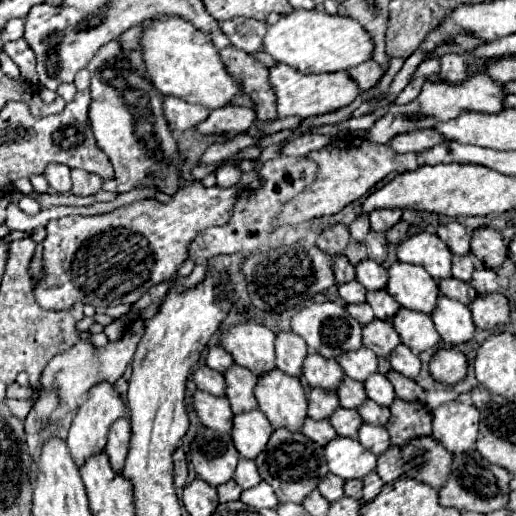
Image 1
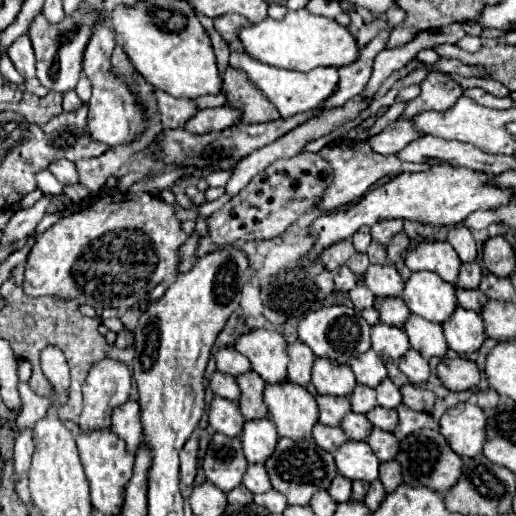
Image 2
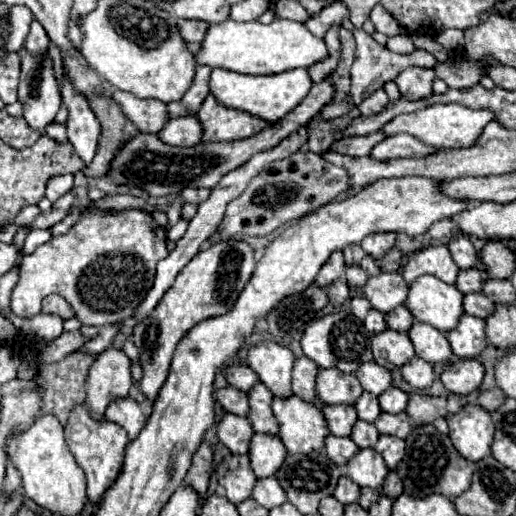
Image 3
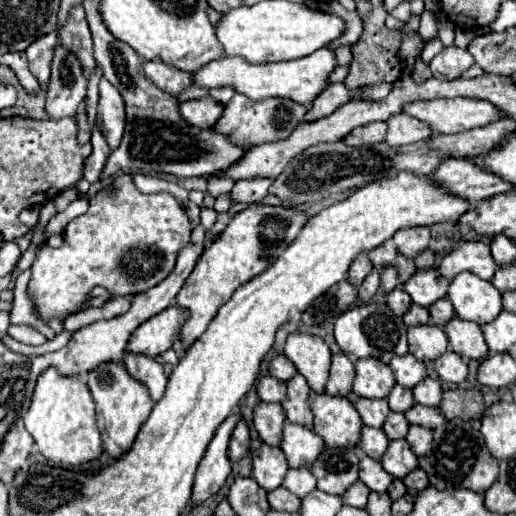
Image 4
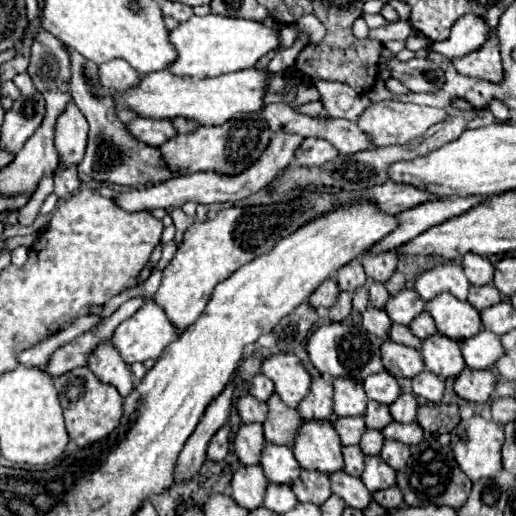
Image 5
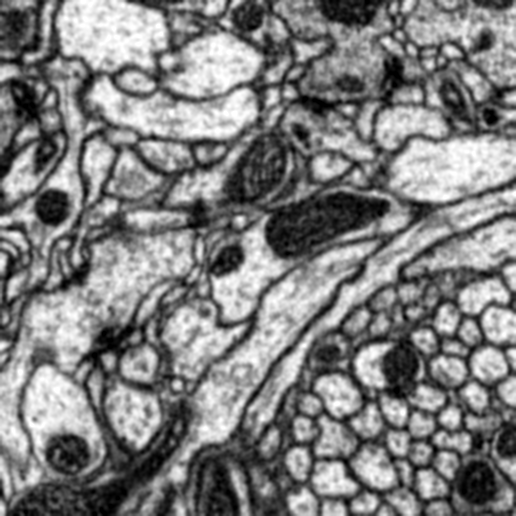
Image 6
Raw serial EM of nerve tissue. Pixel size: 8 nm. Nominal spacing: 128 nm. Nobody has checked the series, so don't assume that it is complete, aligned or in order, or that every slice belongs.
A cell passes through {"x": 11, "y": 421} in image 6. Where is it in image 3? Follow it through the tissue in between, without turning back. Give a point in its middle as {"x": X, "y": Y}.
{"x": 106, "y": 264}

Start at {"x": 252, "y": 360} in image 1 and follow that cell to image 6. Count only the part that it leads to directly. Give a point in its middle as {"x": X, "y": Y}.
{"x": 342, "y": 396}

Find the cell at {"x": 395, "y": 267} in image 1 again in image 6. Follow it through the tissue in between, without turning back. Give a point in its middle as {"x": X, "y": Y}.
{"x": 501, "y": 326}

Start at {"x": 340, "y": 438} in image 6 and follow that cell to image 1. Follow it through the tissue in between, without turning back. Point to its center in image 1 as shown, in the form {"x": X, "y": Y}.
{"x": 240, "y": 384}

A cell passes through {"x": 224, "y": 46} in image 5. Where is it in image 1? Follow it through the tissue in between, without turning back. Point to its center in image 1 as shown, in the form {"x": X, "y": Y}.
{"x": 311, "y": 41}

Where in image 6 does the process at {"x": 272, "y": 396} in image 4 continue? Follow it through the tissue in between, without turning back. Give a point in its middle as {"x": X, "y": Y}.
{"x": 304, "y": 429}

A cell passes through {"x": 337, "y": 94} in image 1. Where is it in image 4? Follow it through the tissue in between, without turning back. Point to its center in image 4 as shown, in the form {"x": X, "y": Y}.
{"x": 302, "y": 81}

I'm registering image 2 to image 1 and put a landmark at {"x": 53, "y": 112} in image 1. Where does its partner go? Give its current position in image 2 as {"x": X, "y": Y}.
{"x": 53, "y": 112}

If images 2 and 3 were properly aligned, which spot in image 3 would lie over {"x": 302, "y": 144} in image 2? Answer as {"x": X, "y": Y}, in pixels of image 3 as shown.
{"x": 288, "y": 150}

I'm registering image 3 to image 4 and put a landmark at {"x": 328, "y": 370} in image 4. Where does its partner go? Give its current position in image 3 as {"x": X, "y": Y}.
{"x": 303, "y": 385}

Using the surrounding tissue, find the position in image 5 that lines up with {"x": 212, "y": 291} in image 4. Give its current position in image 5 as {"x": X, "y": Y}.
{"x": 180, "y": 305}

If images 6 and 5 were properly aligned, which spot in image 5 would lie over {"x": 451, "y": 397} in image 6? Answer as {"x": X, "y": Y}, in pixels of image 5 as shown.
{"x": 413, "y": 391}

